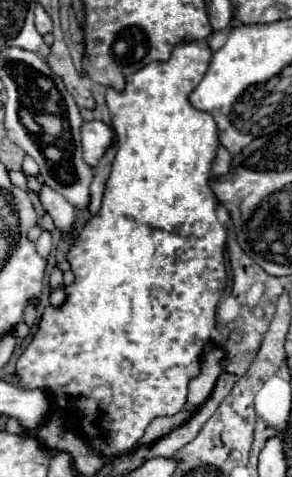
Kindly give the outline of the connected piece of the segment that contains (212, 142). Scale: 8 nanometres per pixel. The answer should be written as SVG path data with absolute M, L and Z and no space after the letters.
M182 41L174 47L168 61L152 61L138 73L130 75L124 93L106 89L106 105L112 115L112 125L114 125L114 131L118 137L118 151L116 151L116 159L112 163L110 179L106 183L102 209L96 217L90 217L90 221L86 223L78 241L68 251L68 263L74 269L76 281L70 287L66 287L66 293L68 293L66 301L62 303L62 307L48 305L44 309L44 315L38 323L38 333L34 335L34 341L24 349L24 353L20 355L20 359L16 363L16 373L20 375L22 385L30 387L30 389L46 389L52 395L52 403L56 409L66 411L66 407L68 407L68 411L72 415L78 415L77 422L80 427L78 429L88 437L88 443L104 457L131 451L136 447L138 439L142 437L146 425L152 419L162 417L162 415L176 415L184 407L188 383L200 373L200 357L212 341L210 331L216 327L216 305L226 287L226 271L224 271L226 229L216 219L216 195L212 193L208 181L210 181L210 169L216 159L220 141L218 141L218 127L216 127L212 115L206 111L194 109L188 101L188 95L202 81L208 65L210 65L212 53L214 51L206 43Z

